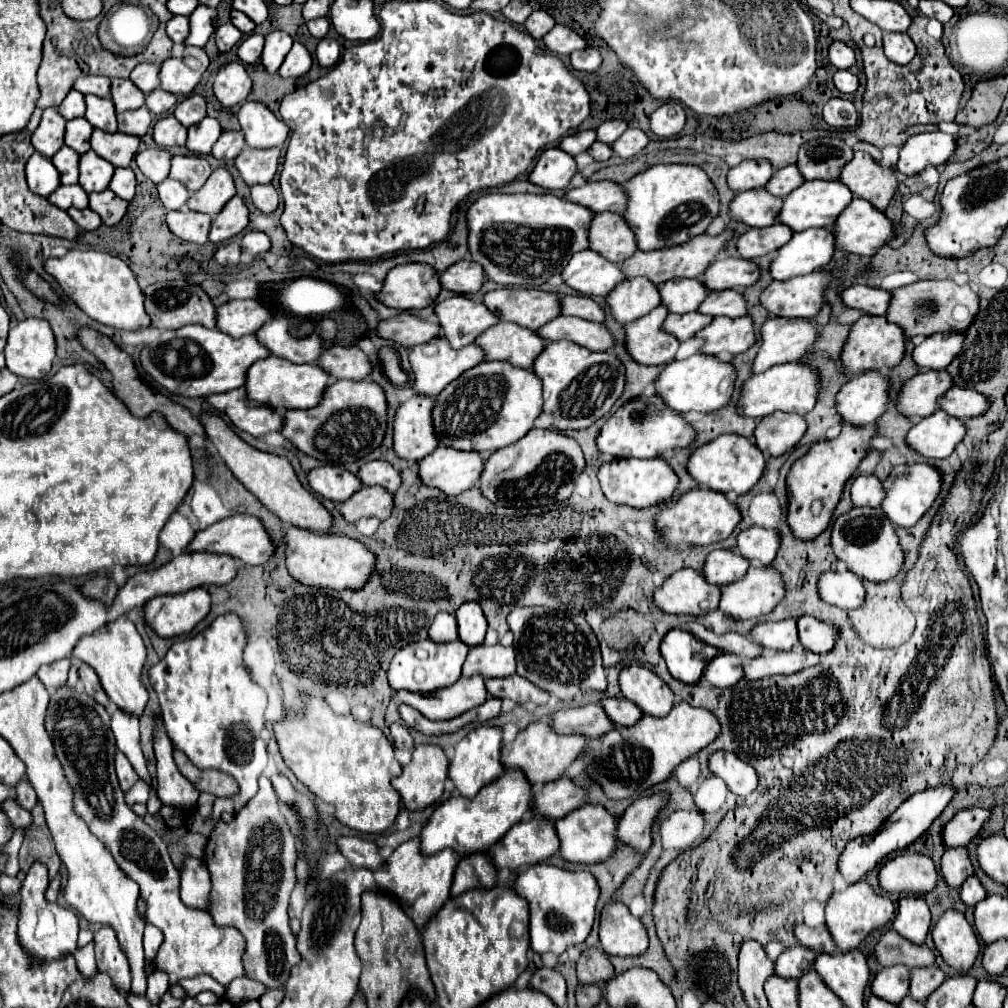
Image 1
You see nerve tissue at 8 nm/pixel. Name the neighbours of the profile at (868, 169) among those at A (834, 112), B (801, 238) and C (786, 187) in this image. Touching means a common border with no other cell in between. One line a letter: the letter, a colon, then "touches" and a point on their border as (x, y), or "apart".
A: apart
B: apart
C: apart

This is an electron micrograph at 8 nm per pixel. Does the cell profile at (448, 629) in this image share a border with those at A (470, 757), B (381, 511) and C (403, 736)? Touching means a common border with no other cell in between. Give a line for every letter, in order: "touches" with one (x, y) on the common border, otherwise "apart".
A: apart
B: apart
C: apart

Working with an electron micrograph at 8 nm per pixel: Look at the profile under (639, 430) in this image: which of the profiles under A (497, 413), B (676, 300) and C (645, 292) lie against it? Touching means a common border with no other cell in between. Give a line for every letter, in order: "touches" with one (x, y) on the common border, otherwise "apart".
A: apart
B: apart
C: apart

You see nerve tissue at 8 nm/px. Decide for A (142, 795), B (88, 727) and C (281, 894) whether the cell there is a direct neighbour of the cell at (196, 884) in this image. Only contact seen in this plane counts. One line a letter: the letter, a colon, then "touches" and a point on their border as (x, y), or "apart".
A: apart
B: touches (181, 898)
C: touches (210, 882)

